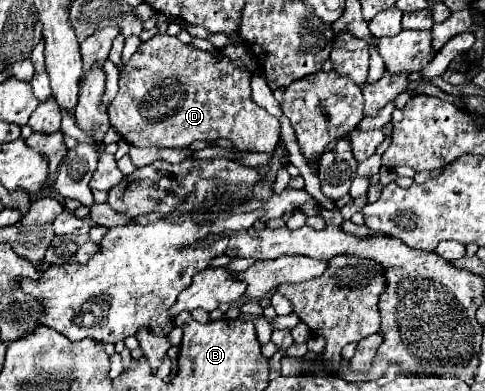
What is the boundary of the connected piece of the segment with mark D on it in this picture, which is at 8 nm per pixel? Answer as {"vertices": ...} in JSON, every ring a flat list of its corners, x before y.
{"vertices":[[165,33,139,45,129,63,119,71,119,93,109,105,109,121,121,133,121,137,135,147,159,147,159,149,179,149,189,147,197,139,229,139,235,149,247,151,257,149,273,153,279,141,279,121,271,117,251,99,249,71,237,71,227,57,217,61,213,55,181,43,177,37]]}

